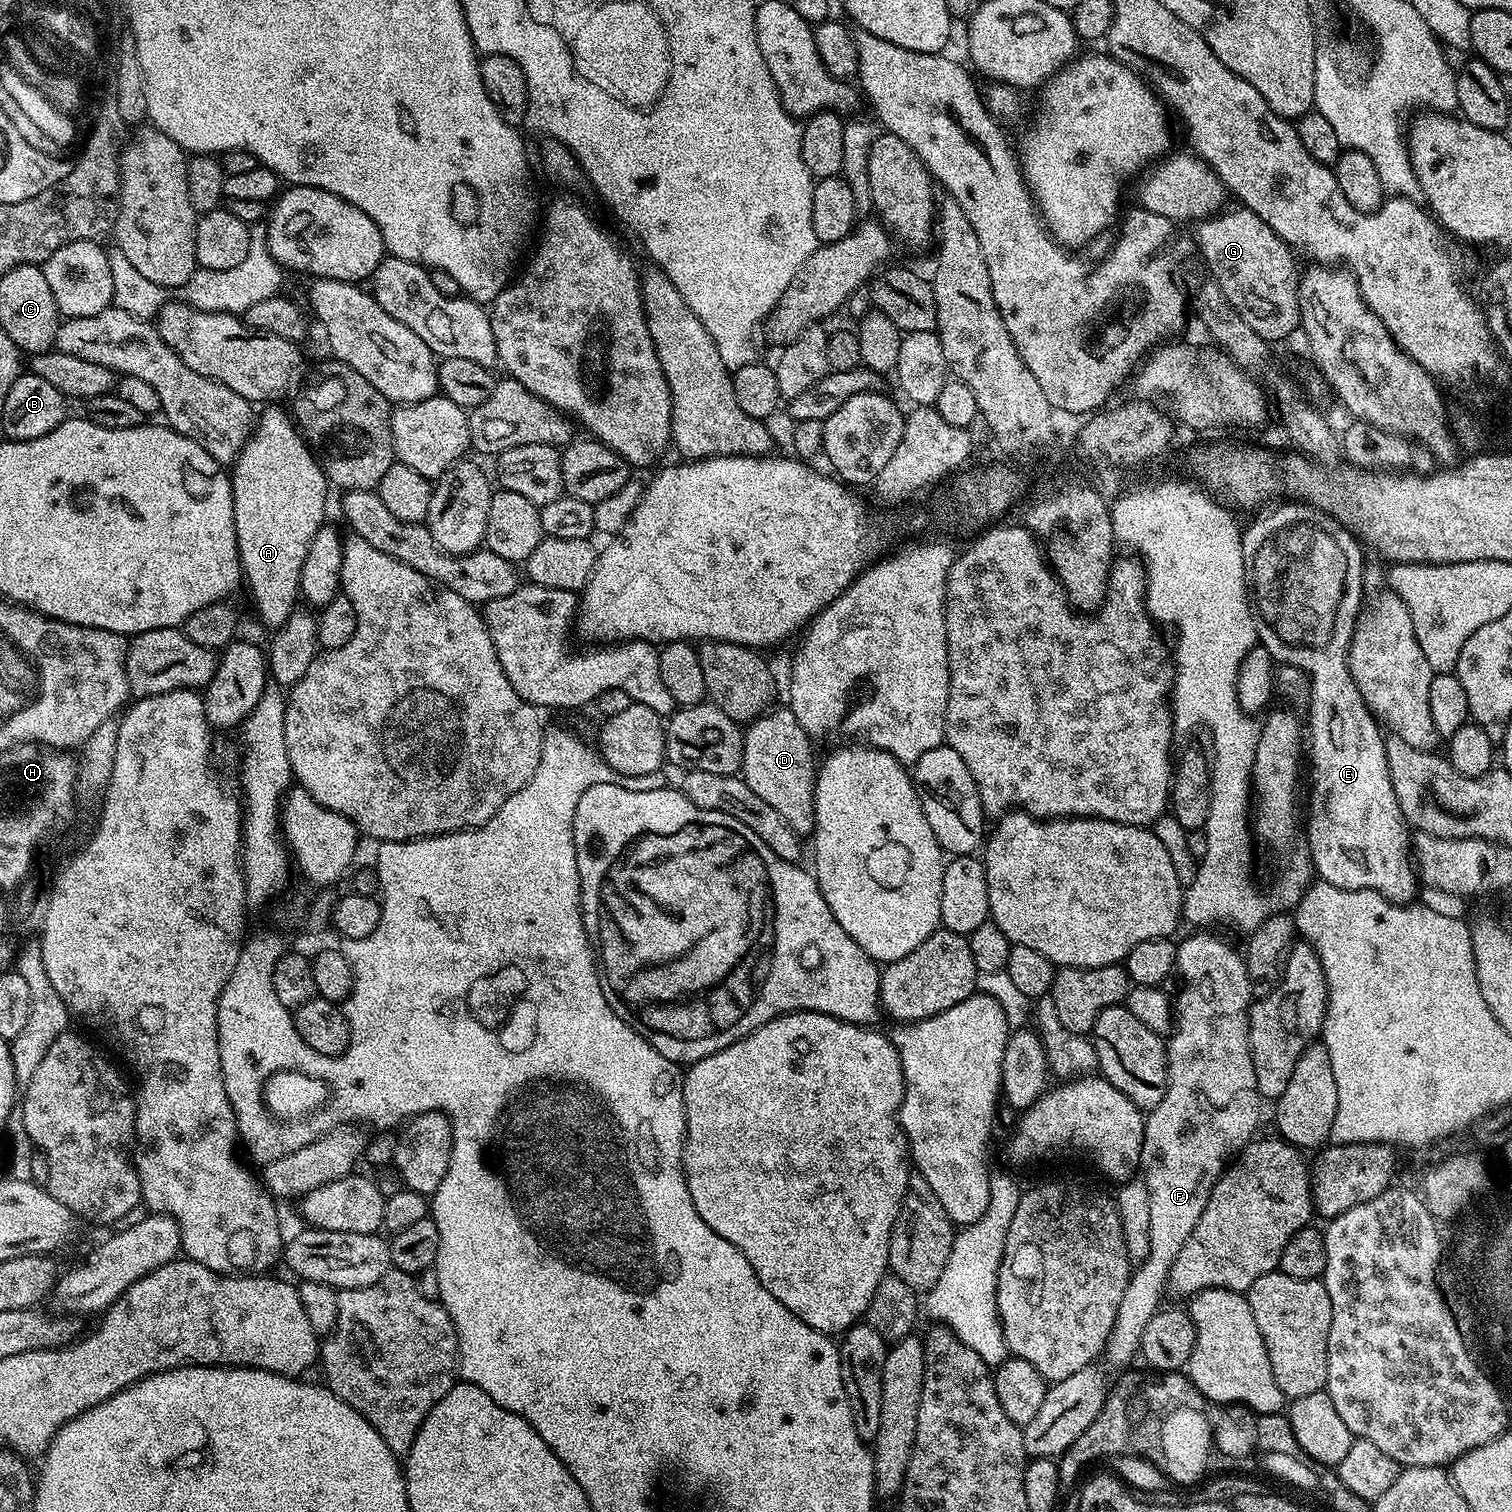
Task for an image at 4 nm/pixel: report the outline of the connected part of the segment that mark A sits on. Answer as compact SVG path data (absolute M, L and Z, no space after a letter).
M276 406L265 407L268 409L261 416L259 413L251 436L244 443L243 450L236 455L236 463L231 465L230 468L232 505L234 506L234 530L236 531L236 545L238 546L238 554L240 555L240 570L246 584L248 580L248 592L252 595L252 604L256 607L256 616L268 627L268 630L275 630L283 626L286 618L290 618L290 614L298 606L302 562L306 562L306 550L310 546L314 534L318 534L318 530L325 523L324 511L328 508L328 492L330 493L329 482L324 476L324 470L321 468L319 460L316 459L316 453L309 448L308 442L304 439L304 435L300 433L295 419L285 409L284 413L282 409L272 407Z

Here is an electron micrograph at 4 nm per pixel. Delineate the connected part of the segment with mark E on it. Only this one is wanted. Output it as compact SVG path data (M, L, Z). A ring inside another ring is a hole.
M1307 502L1292 503L1296 504L1280 504L1277 508L1270 509L1269 512L1261 511L1256 514L1261 514L1261 516L1254 517L1249 522L1248 528L1246 524L1240 541L1242 542L1242 558L1244 559L1244 577L1248 583L1248 598L1252 605L1252 615L1256 618L1256 634L1259 643L1272 655L1273 661L1300 669L1306 677L1307 683L1312 683L1308 688L1308 724L1306 720L1306 732L1310 737L1310 744L1312 740L1312 805L1308 808L1308 852L1312 855L1310 864L1315 875L1317 872L1320 875L1317 877L1325 884L1369 888L1375 892L1381 892L1393 904L1407 904L1417 899L1416 884L1418 885L1418 873L1414 867L1413 857L1410 855L1410 836L1408 840L1410 825L1404 819L1398 798L1394 794L1390 769L1387 765L1386 746L1384 745L1385 733L1380 733L1381 725L1378 723L1377 717L1373 716L1371 710L1366 706L1366 702L1348 669L1348 647L1352 645L1352 631L1355 628L1362 601L1366 596L1363 586L1365 549L1362 547L1361 541L1347 528L1343 528L1333 516L1326 515L1320 508L1315 508Z

